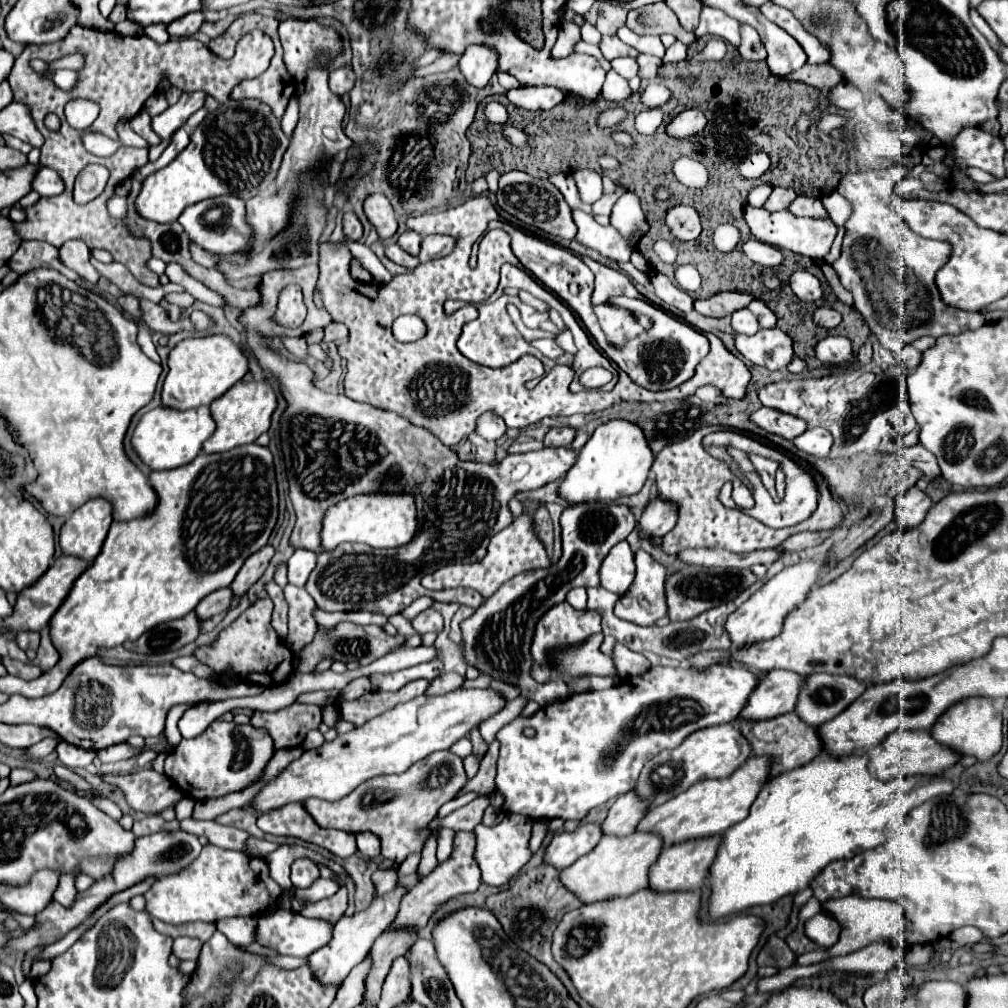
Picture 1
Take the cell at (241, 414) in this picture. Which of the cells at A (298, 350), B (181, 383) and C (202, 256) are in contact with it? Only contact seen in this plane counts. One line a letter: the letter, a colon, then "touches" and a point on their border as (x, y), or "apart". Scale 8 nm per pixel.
A: apart
B: touches (226, 391)
C: apart

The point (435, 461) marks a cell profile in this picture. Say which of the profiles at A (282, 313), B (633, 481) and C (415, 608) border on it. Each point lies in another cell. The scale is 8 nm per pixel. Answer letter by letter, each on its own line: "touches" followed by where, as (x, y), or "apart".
A: touches (275, 309)
B: touches (570, 467)
C: touches (417, 598)

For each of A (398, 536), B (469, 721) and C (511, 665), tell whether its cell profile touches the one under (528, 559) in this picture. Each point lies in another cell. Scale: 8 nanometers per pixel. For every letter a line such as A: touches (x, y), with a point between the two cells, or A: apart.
A: apart
B: apart
C: touches (515, 576)

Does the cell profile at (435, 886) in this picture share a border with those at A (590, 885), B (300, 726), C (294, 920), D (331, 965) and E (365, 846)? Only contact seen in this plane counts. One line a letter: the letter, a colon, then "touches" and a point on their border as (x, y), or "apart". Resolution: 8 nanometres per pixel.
A: apart
B: apart
C: apart
D: touches (397, 912)
E: apart

